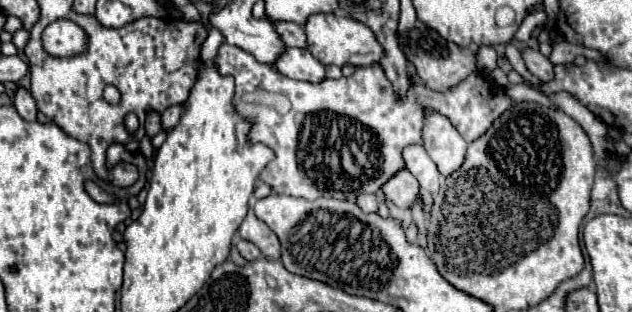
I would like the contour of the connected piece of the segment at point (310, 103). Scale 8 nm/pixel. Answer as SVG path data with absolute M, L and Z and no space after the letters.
M222 43L214 57L214 65L220 75L232 75L236 79L232 103L238 115L250 123L250 133L246 137L248 143L264 143L276 153L276 159L262 169L258 179L270 185L272 193L288 193L292 197L304 199L334 197L356 201L356 197L362 193L378 193L386 179L394 177L398 171L404 169L402 149L414 143L422 143L422 125L426 109L434 109L436 113L446 115L450 123L458 129L458 133L470 143L482 137L488 131L490 123L494 123L494 119L498 119L498 115L502 115L512 105L508 93L500 87L490 87L488 77L480 71L474 71L462 83L442 93L430 91L426 85L410 85L406 97L400 99L378 63L372 63L368 67L356 67L350 77L326 77L322 79L322 83L306 83L282 75L270 63L258 63L254 55L242 51L240 47Z

